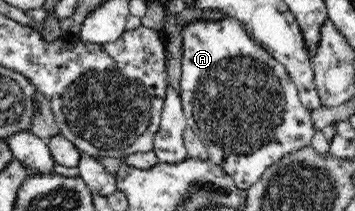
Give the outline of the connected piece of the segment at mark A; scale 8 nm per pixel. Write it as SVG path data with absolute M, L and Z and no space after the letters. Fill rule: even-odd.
M224 17L219 20L209 21L209 19L200 19L193 22L185 23L181 28L182 38L182 56L181 56L181 96L182 109L186 117L188 127L195 130L198 138L205 145L209 152L209 159L224 169L237 185L237 188L247 190L252 184L255 184L264 174L265 170L279 162L283 156L293 154L295 150L303 149L305 145L311 145L312 139L316 134L313 120L311 120L310 110L301 103L298 96L298 89L295 87L293 79L289 76L287 69L271 53L267 52L264 47L255 42L251 35L247 33L243 23L235 17Z

